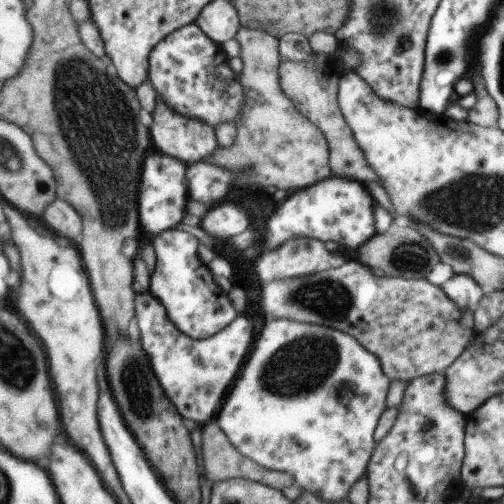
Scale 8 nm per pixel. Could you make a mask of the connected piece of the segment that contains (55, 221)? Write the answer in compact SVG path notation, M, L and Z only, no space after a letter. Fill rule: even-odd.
M55 200L46 207L41 218L49 224L49 230L54 236L65 236L69 240L82 240L82 220L76 212L71 212L71 206L63 200Z

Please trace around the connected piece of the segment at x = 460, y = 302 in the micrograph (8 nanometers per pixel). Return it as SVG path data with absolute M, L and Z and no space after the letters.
M453 274L440 288L460 309L471 312L477 308L483 296L482 287L468 274Z

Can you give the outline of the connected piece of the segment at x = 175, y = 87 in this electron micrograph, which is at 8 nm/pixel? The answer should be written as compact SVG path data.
M195 22L174 30L158 42L149 56L147 75L156 94L174 111L211 126L223 121L234 122L242 109L245 91L238 82L238 75L227 67L221 46L217 46Z

